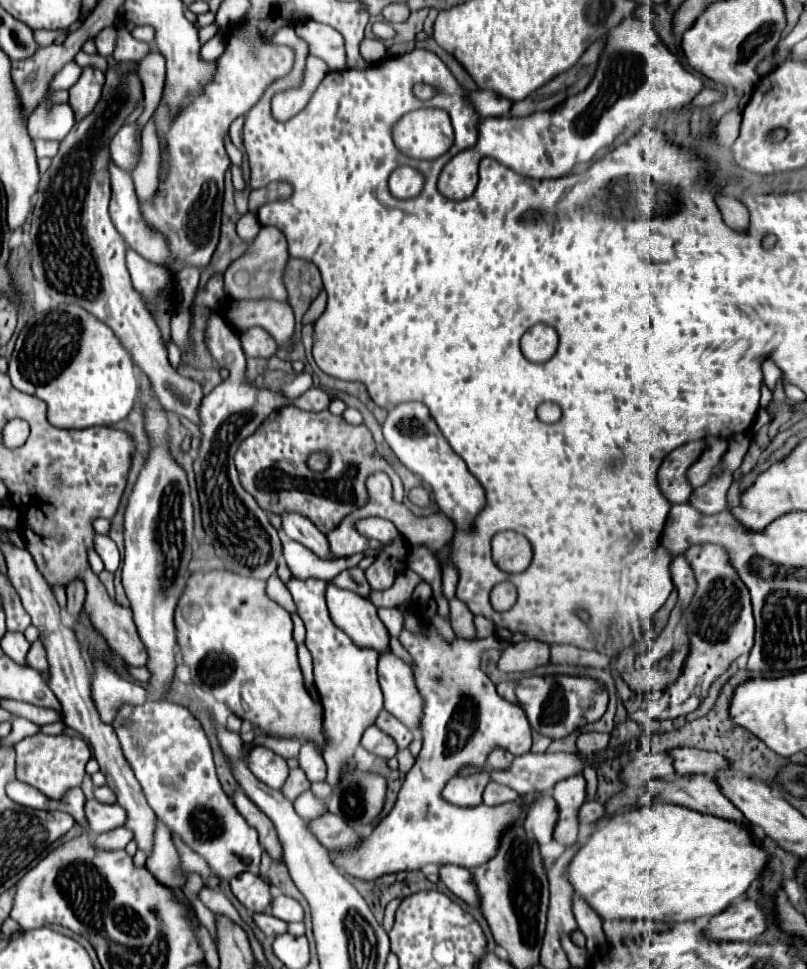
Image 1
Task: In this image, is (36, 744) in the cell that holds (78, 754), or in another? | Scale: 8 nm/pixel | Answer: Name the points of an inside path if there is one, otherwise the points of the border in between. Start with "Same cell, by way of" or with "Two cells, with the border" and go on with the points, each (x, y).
Same cell, by way of (57, 742)

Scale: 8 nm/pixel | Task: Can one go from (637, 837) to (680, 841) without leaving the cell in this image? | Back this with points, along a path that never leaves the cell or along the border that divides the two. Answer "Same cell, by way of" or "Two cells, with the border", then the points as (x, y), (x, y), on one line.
Same cell, by way of (654, 844)

